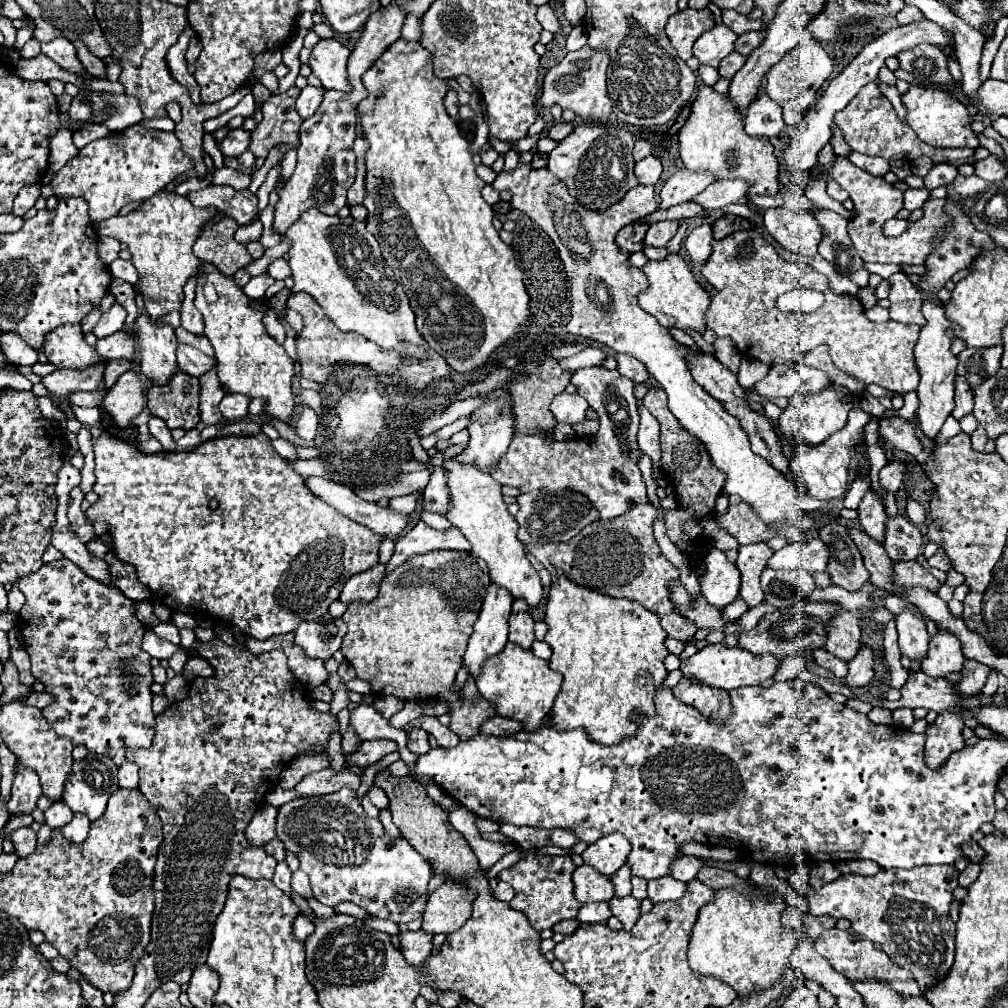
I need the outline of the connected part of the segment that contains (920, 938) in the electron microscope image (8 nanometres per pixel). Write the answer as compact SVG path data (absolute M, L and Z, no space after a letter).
M924 865L914 869L888 869L880 871L872 877L862 875L840 875L838 879L822 885L820 889L814 889L812 885L806 887L806 901L812 915L832 915L836 919L844 917L852 923L852 929L862 933L874 943L882 943L882 951L890 955L890 959L910 969L914 979L920 987L930 987L932 983L938 983L950 969L954 961L954 921L950 919L950 903L952 903L952 891L958 887L958 871L954 865Z

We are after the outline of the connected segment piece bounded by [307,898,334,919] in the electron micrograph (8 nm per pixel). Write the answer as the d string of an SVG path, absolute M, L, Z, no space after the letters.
M315 898L307 899L309 907L319 918L329 918L334 915L334 908L318 902Z

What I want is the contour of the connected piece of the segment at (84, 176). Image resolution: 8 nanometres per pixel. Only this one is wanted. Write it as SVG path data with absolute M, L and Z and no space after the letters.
M140 123L126 127L120 133L108 133L82 147L52 179L56 199L80 197L88 203L88 213L94 223L114 217L126 203L144 201L166 187L172 179L192 169L190 157L182 151L178 137L172 131L148 129Z

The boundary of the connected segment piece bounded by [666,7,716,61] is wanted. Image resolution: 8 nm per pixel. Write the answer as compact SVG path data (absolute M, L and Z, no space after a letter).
M684 9L678 11L678 15L672 15L666 23L666 35L670 43L674 43L674 49L680 59L690 59L692 57L692 45L698 39L702 31L712 29L714 17L712 11L706 9Z

